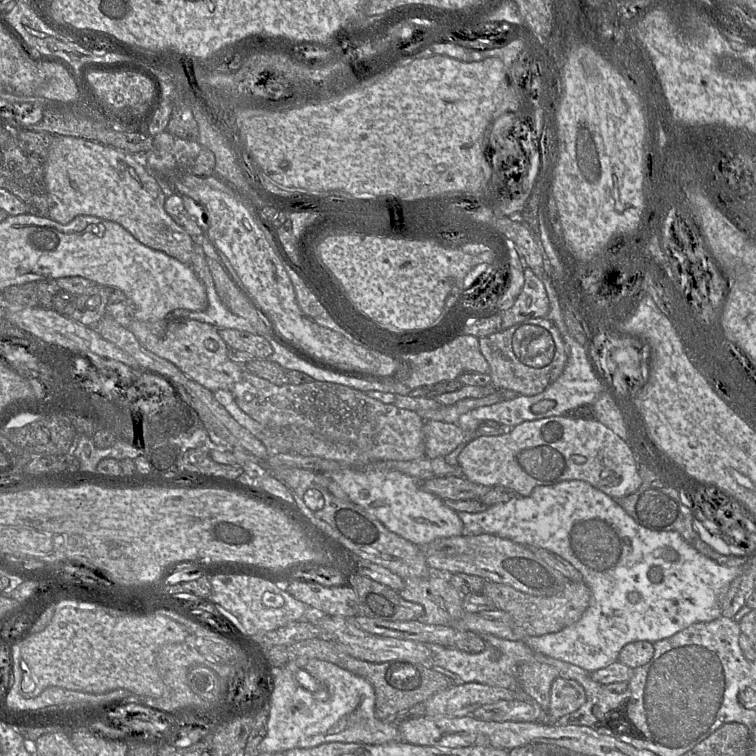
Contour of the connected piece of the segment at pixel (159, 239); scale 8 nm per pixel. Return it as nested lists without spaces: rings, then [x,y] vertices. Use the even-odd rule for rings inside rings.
[[[53,135],[44,160],[48,218],[68,224],[80,215],[116,222],[143,245],[192,266],[194,239],[165,211],[166,194],[139,156],[81,137]]]

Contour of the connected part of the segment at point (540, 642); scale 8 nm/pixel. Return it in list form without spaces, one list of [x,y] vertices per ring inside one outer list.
[[[567,480],[552,485],[537,486],[528,496],[516,495],[508,502],[489,506],[482,512],[457,512],[457,515],[463,523],[464,534],[492,534],[522,544],[523,546],[535,546],[546,549],[568,561],[581,573],[584,583],[590,590],[590,603],[581,618],[558,632],[526,637],[520,641],[524,641],[532,650],[542,655],[571,663],[588,672],[607,667],[618,661],[620,651],[628,643],[635,641],[649,641],[654,643],[669,638],[694,623],[710,622],[719,618],[722,611],[722,600],[728,587],[741,574],[741,567],[728,567],[716,563],[714,560],[698,552],[676,531],[652,530],[642,526],[619,506],[612,497],[582,480]]]

